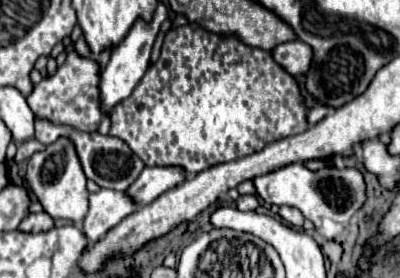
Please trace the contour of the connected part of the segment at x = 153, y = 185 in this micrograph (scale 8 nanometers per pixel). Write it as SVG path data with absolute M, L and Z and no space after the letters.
M167 166L167 168L145 168L139 178L125 190L125 194L137 204L145 206L159 198L163 192L169 188L177 186L179 182L185 180L185 172L177 166Z

